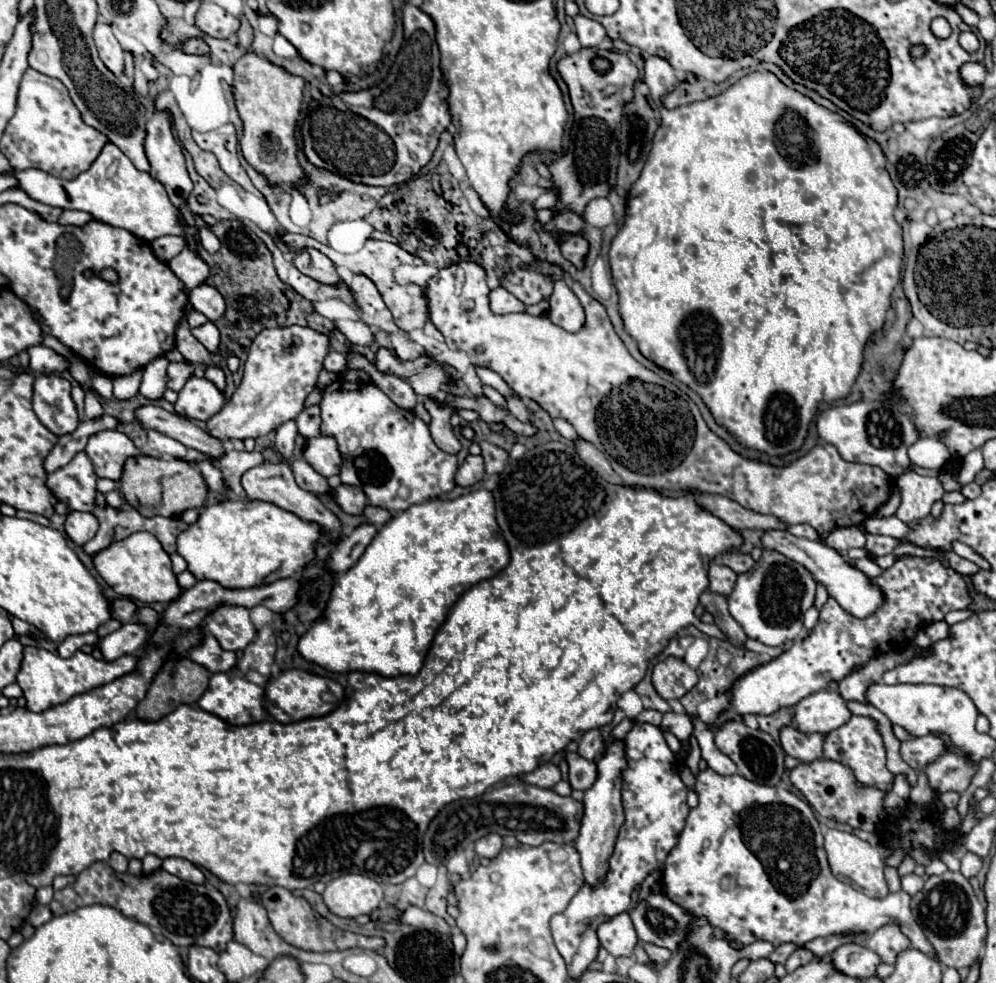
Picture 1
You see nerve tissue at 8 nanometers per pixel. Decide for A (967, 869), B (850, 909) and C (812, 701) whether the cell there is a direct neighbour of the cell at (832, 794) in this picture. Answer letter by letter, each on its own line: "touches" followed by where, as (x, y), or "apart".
A: apart
B: touches (811, 806)
C: apart

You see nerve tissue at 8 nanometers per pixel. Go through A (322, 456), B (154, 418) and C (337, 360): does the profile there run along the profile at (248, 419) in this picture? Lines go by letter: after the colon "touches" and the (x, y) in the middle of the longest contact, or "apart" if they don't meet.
A: apart
B: touches (214, 436)
C: touches (325, 357)

